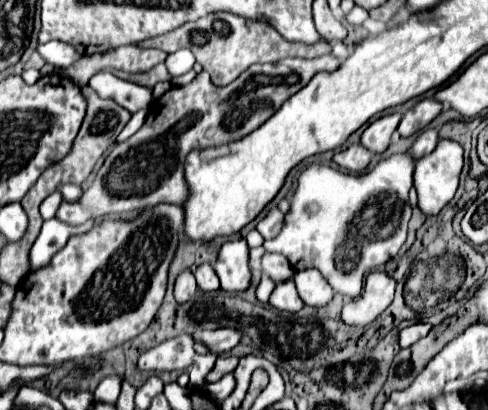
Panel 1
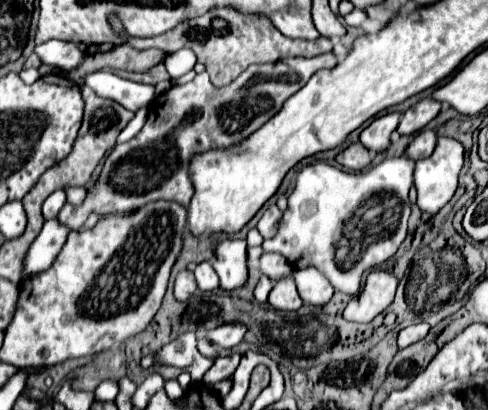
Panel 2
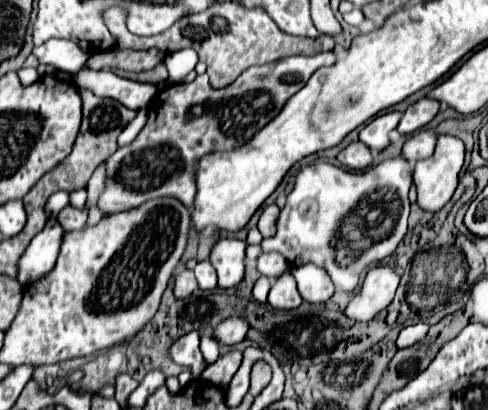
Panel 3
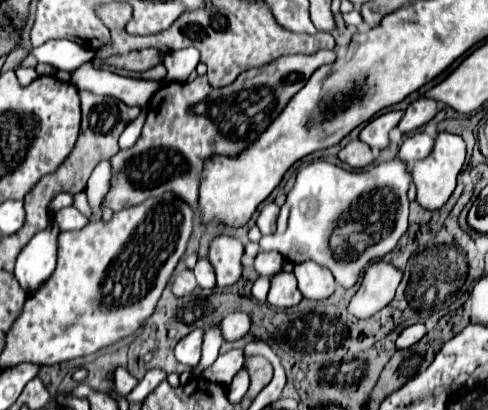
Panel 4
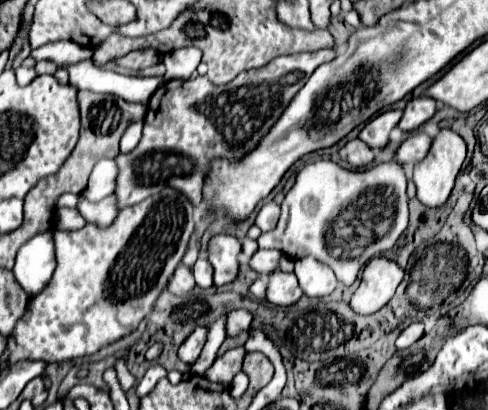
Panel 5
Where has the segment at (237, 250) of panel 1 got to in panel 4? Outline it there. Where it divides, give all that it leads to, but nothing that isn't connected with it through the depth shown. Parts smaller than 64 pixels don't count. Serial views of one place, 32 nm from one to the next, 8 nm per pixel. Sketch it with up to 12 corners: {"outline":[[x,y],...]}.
{"outline":[[232,236],[210,242],[208,260],[216,286],[232,286],[242,274],[242,242]]}

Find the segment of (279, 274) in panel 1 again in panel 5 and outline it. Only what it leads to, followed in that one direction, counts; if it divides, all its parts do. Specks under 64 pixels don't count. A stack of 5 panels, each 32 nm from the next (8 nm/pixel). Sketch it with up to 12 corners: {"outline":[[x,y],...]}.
{"outline":[[256,250],[250,268],[268,276],[278,268],[282,254],[276,250]]}

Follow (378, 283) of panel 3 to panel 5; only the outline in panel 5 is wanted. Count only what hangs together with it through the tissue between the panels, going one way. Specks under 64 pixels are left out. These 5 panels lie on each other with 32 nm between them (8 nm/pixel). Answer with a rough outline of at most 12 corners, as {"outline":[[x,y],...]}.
{"outline":[[372,258],[350,306],[372,314],[404,278],[390,258]]}

